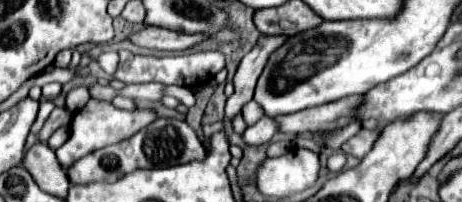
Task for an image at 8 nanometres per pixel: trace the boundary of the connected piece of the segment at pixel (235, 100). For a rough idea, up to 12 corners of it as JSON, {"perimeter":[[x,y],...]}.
{"perimeter":[[260,35],[234,75],[226,119],[242,111],[254,95],[268,55],[286,35]]}

